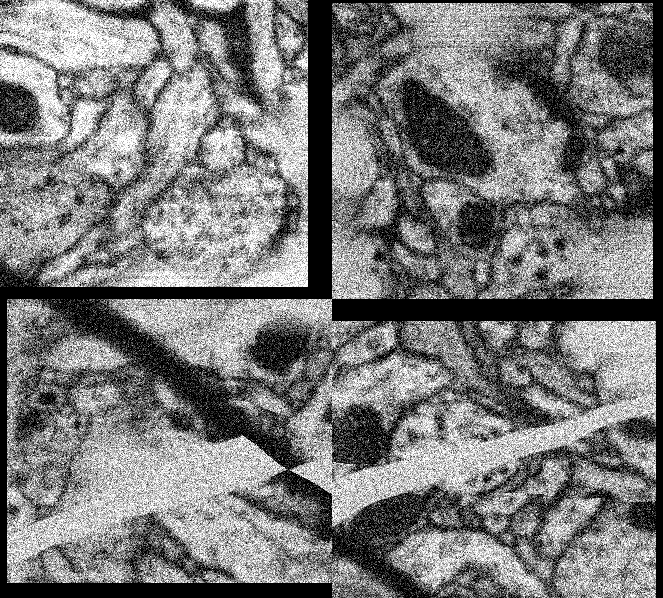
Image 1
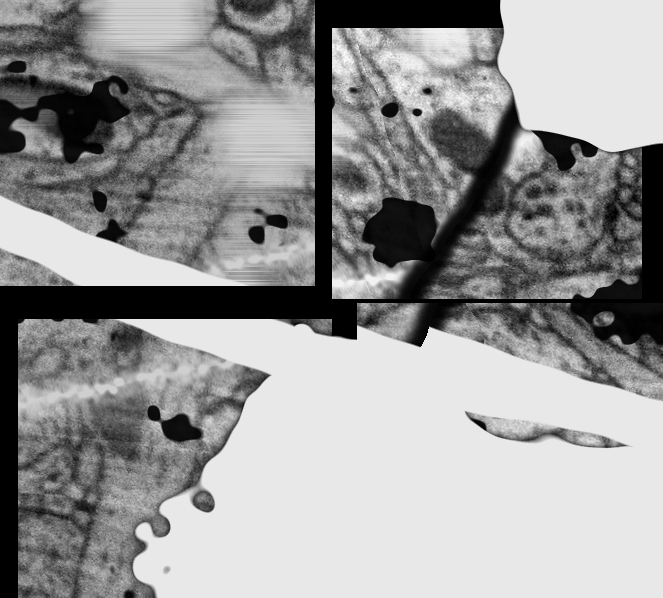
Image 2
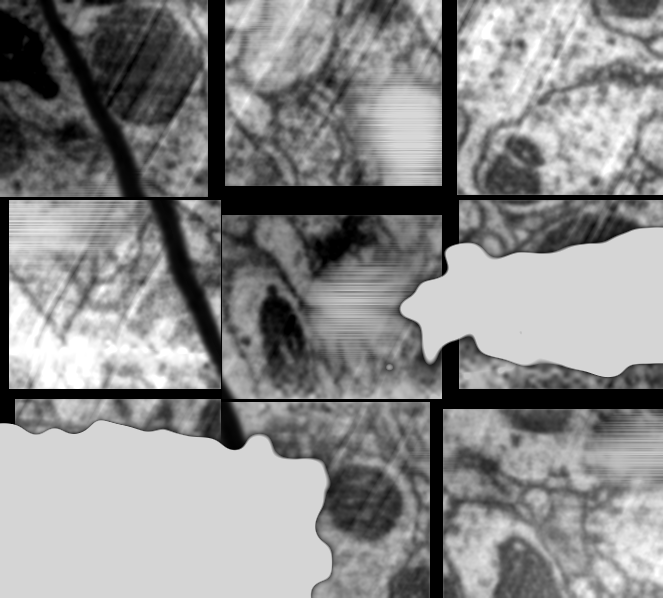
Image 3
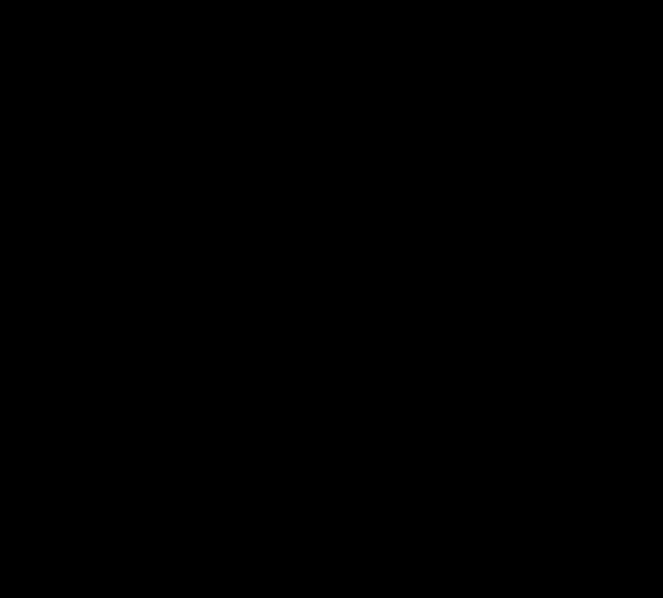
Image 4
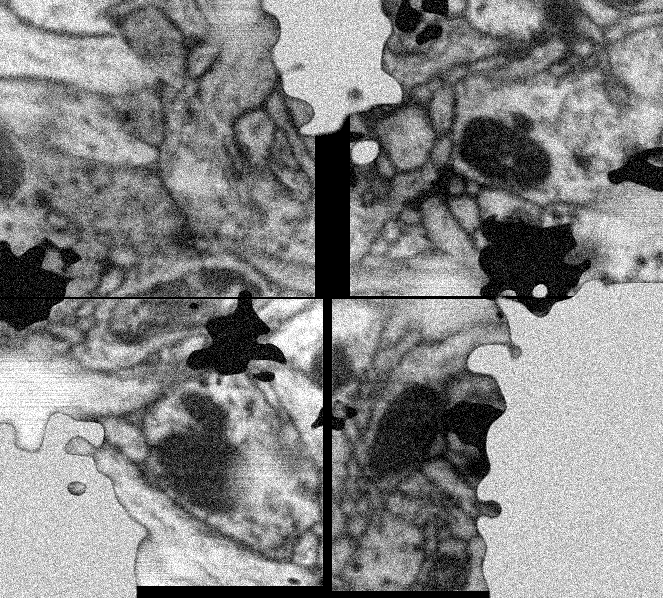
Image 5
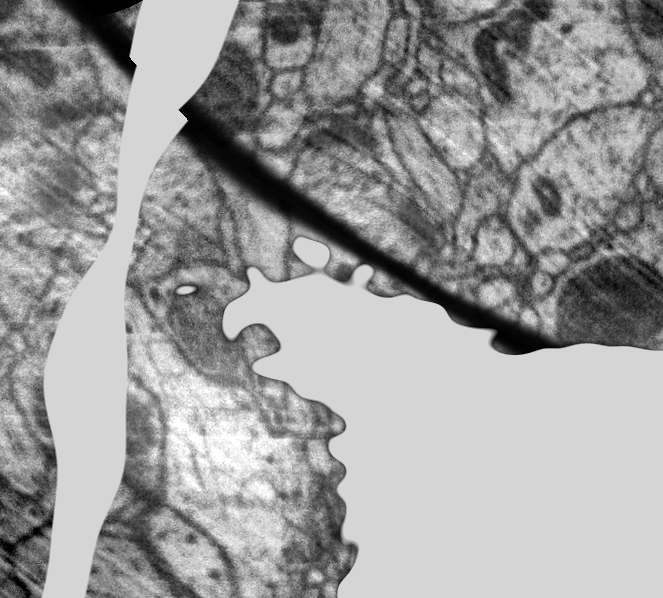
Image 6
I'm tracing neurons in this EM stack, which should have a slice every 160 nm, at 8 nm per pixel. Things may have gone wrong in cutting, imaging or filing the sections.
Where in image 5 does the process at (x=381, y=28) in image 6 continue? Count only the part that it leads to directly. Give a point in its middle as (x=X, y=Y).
(x=250, y=66)

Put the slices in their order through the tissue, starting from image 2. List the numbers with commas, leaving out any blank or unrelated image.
2, 1, 5, 3, 6

